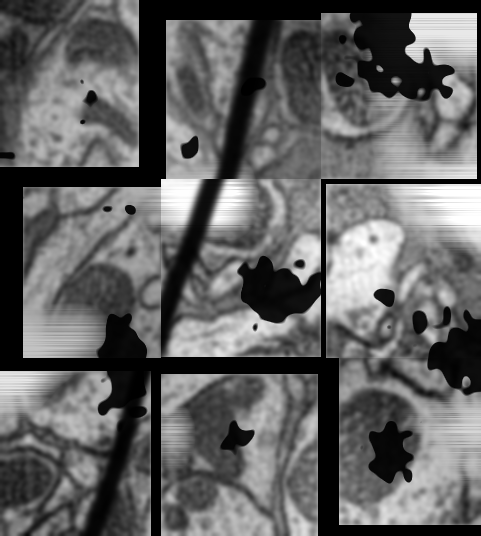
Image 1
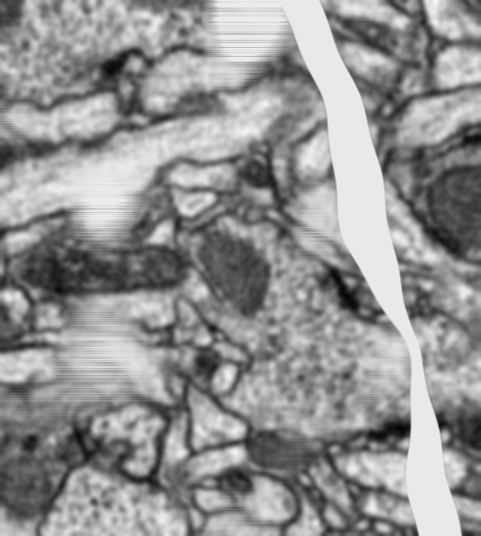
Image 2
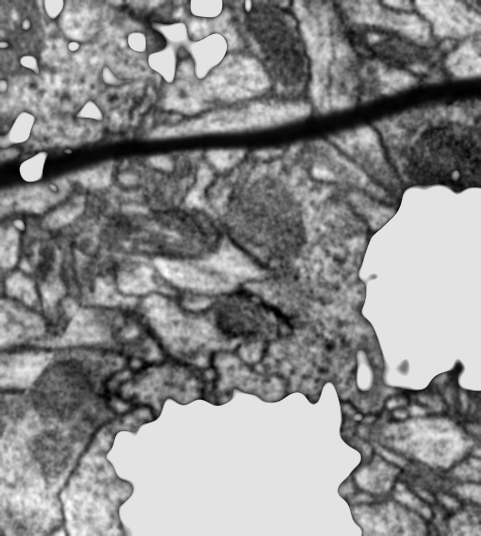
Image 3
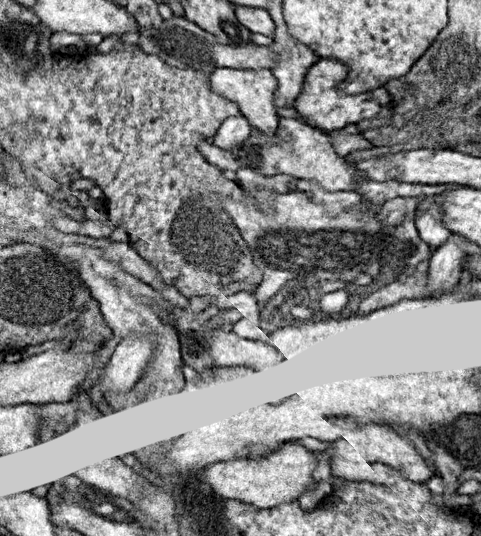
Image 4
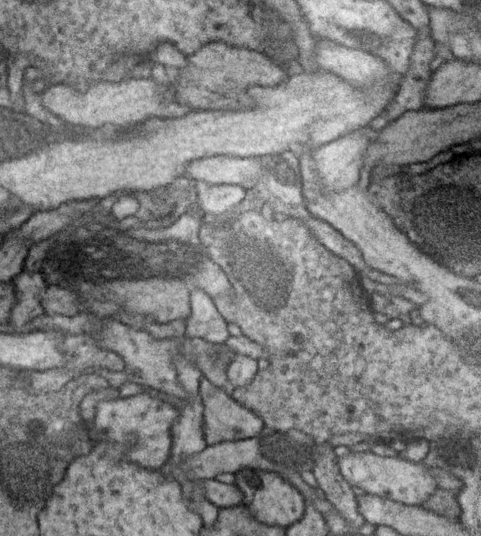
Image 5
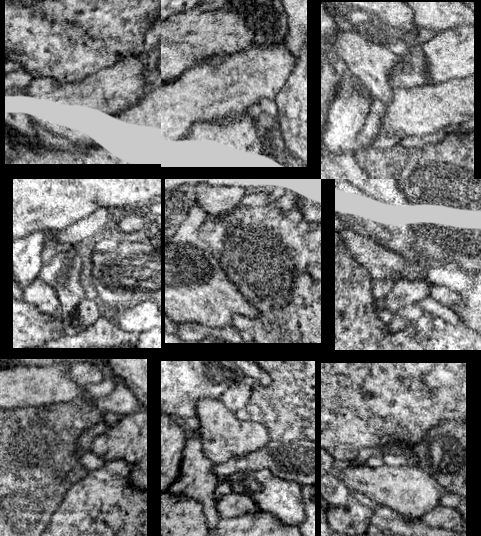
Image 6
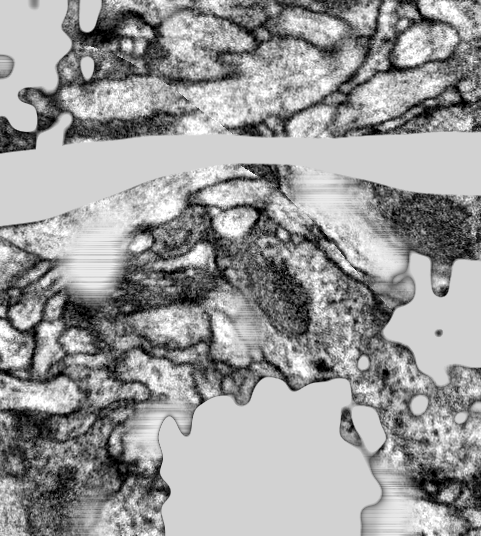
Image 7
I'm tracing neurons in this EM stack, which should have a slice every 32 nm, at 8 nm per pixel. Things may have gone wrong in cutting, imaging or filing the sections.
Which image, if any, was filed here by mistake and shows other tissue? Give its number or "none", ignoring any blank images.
1

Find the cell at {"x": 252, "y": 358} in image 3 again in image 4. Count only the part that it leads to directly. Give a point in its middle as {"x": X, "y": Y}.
{"x": 233, "y": 129}

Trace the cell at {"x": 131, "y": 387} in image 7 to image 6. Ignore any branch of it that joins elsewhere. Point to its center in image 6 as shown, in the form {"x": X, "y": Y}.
{"x": 86, "y": 373}

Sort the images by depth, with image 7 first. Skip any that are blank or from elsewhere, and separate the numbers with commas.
7, 5, 2, 4, 6, 3

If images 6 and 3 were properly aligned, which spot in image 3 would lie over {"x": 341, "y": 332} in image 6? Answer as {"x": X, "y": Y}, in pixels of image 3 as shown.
{"x": 340, "y": 281}

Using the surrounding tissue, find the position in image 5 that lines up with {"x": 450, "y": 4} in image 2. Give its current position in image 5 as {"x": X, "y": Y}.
{"x": 458, "y": 19}

